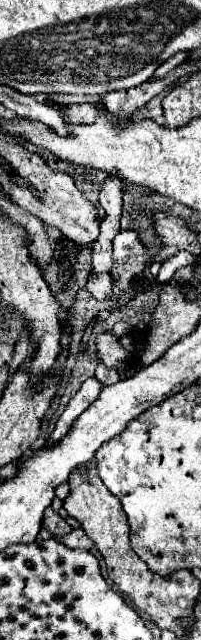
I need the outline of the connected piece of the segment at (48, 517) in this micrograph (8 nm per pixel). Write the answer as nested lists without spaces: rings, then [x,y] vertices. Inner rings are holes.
[[[48,507],[48,509],[44,511],[42,527],[48,529],[52,535],[58,535],[58,537],[64,537],[64,535],[68,535],[68,533],[72,531],[72,527],[70,527],[58,513],[52,511],[52,507]]]

